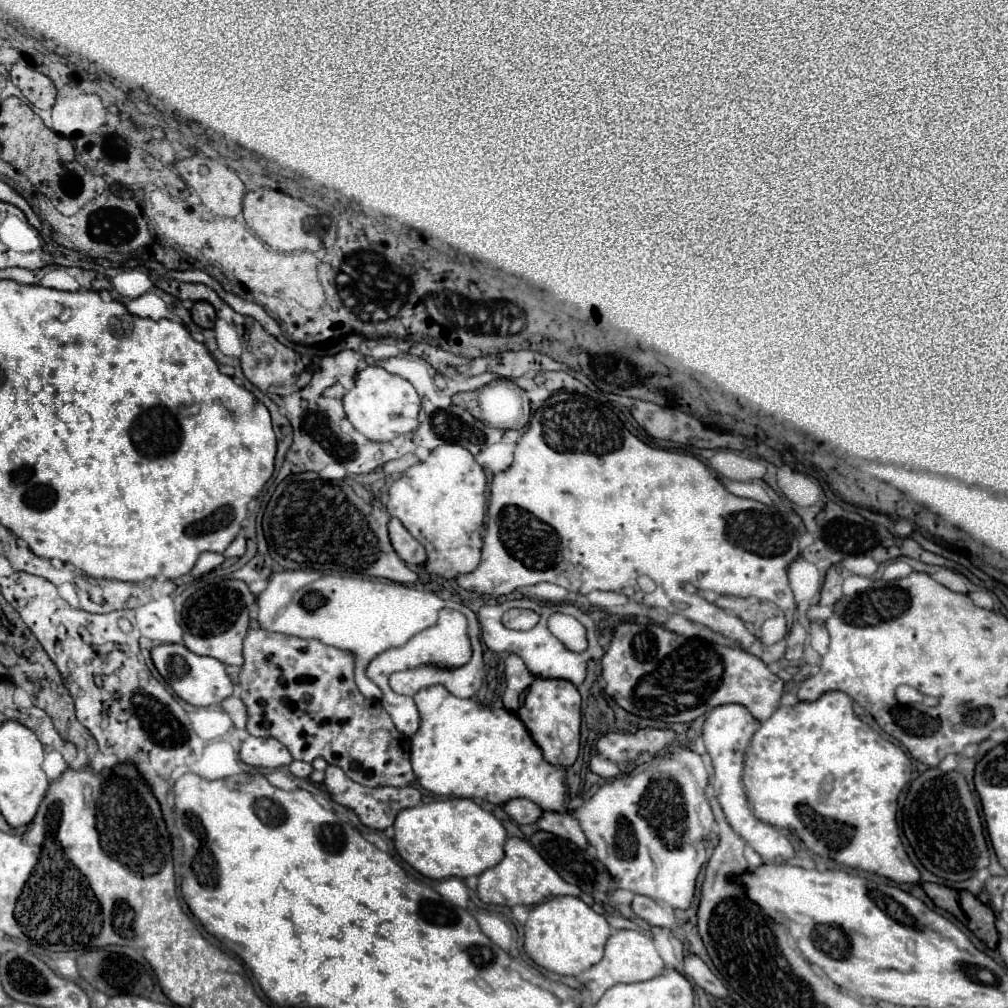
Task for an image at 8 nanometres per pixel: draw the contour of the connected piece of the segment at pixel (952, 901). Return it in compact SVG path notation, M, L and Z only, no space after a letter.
M921 884L921 886L923 886L923 890L925 890L925 894L933 900L935 906L951 912L951 914L953 914L957 920L961 920L963 924L969 922L967 914L963 912L963 908L961 908L961 904L959 904L959 894L957 894L957 890L951 890L951 888L947 888L947 886L939 886L939 884Z

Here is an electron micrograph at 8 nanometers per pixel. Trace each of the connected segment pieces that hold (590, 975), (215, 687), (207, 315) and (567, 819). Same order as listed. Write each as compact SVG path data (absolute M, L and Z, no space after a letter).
M617 930L609 936L601 962L597 962L589 970L581 972L577 978L591 992L591 1004L595 1004L601 998L601 994L605 994L605 990L609 990L611 986L621 984L621 982L631 984L631 982L651 980L651 978L659 976L663 970L665 970L665 964L663 964L661 956L657 954L653 940L647 934L637 932L637 930Z
M161 644L151 650L153 664L163 680L175 690L175 694L191 706L211 706L233 694L233 684L225 672L225 664L211 656L199 656L185 648L185 644Z
M195 302L191 308L191 318L201 328L213 328L215 310L213 306L209 306L209 302Z
M545 812L543 818L541 818L541 822L539 822L539 828L541 828L541 830L549 830L551 834L557 834L557 836L561 836L561 838L573 842L573 844L581 846L583 850L589 848L589 842L587 842L587 838L585 838L585 834L583 834L579 822L577 822L573 816L569 816L569 814Z

